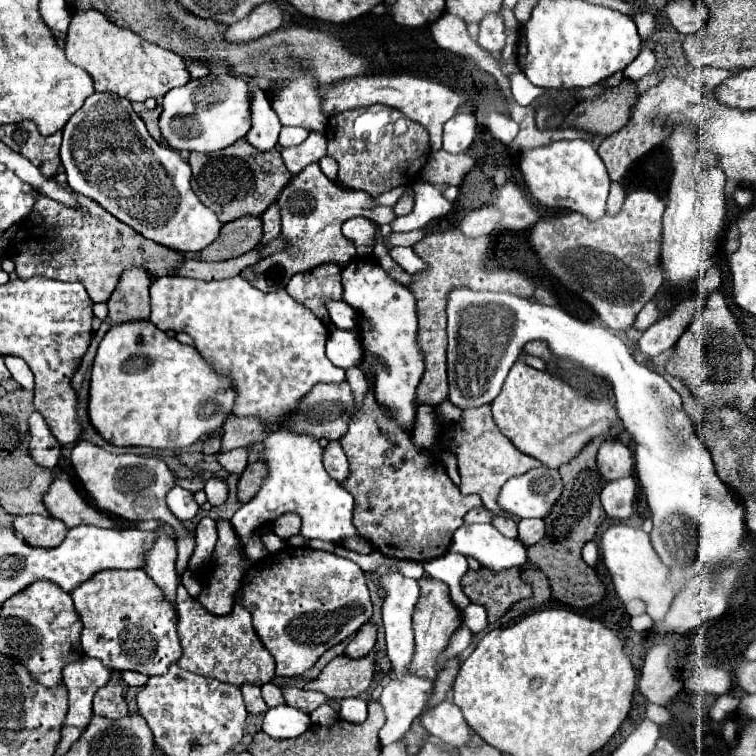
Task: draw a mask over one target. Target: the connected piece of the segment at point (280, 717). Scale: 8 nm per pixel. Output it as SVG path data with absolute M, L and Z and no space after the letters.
M279 704L275 708L269 708L263 718L263 732L275 740L297 738L309 726L311 726L309 716L299 712L297 708L291 708L289 704Z

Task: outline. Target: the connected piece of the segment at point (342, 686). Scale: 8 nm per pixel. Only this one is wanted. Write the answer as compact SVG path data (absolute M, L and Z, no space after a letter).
M345 656L333 658L315 680L305 684L305 690L317 690L333 700L343 700L351 696L361 696L373 678L375 664L371 656L351 660Z

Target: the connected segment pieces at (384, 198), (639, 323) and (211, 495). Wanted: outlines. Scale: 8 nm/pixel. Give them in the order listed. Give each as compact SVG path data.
M399 186L399 188L393 188L393 190L389 190L389 192L383 192L383 194L375 196L373 200L375 200L377 204L381 204L381 206L395 206L395 202L401 198L403 190L405 190L405 188Z
M651 302L651 304L645 304L643 310L637 314L637 320L633 322L633 328L635 330L647 330L653 322L657 320L657 306Z
M211 478L207 484L205 484L205 494L207 494L207 502L211 506L219 506L227 500L227 484L219 478Z

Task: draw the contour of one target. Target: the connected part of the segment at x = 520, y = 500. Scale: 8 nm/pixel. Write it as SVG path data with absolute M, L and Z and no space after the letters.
M541 466L509 478L499 490L497 504L517 518L545 518L561 488L559 472Z

